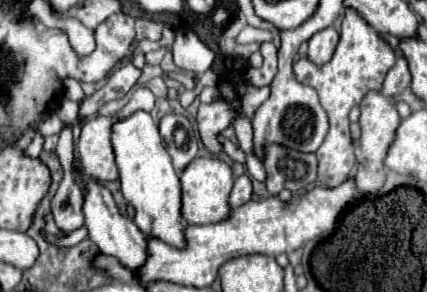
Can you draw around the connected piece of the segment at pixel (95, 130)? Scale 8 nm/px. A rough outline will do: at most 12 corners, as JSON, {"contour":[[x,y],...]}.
{"contour":[[95,115],[77,141],[83,173],[119,179],[111,145],[115,115]]}

